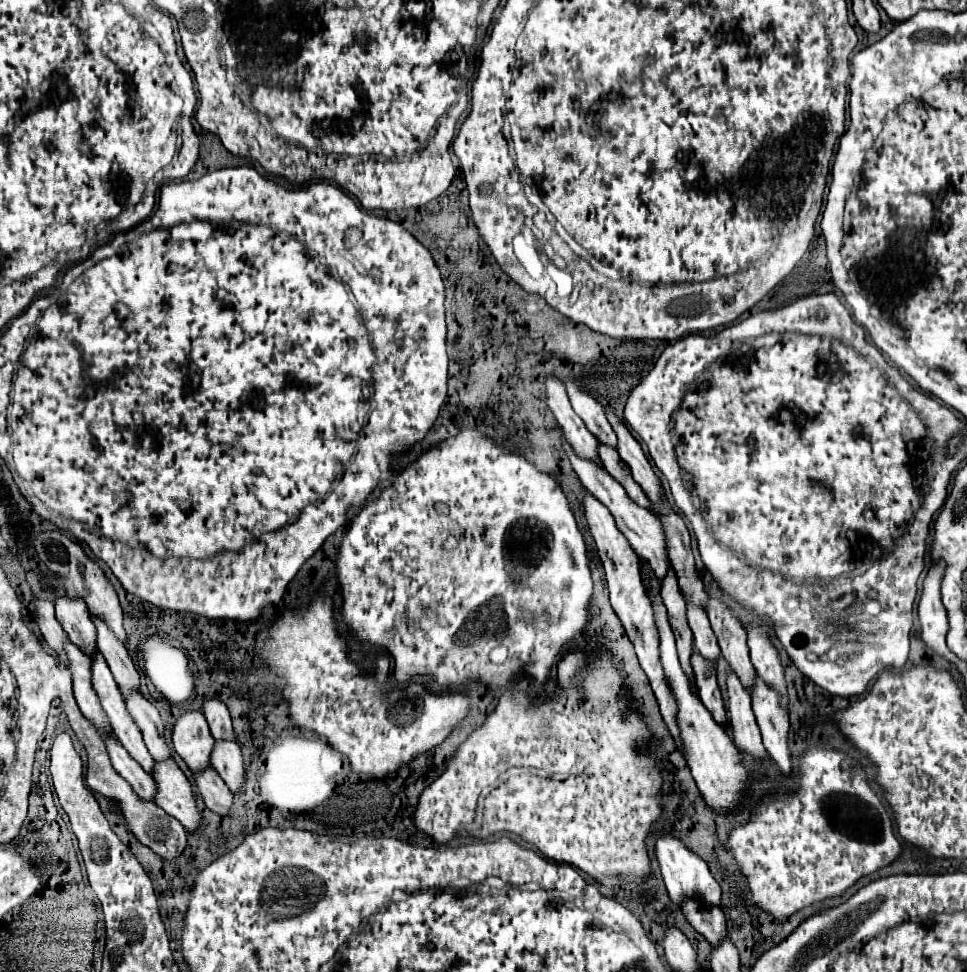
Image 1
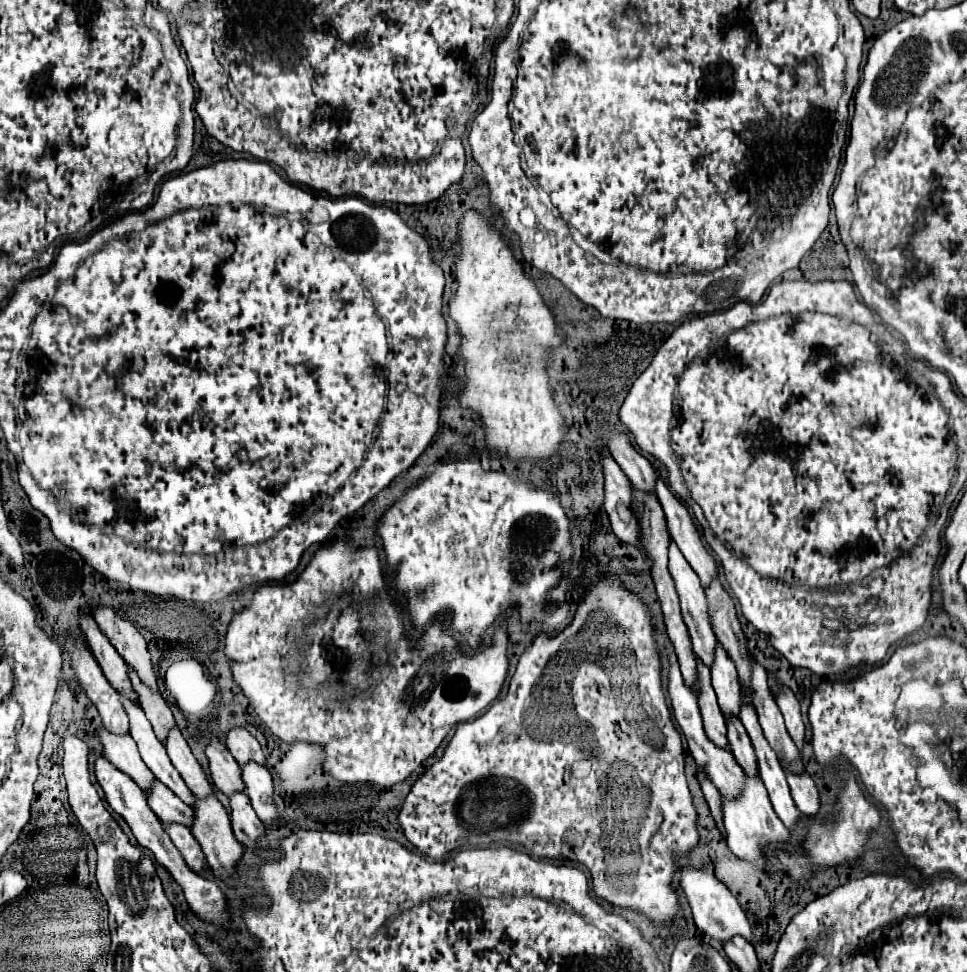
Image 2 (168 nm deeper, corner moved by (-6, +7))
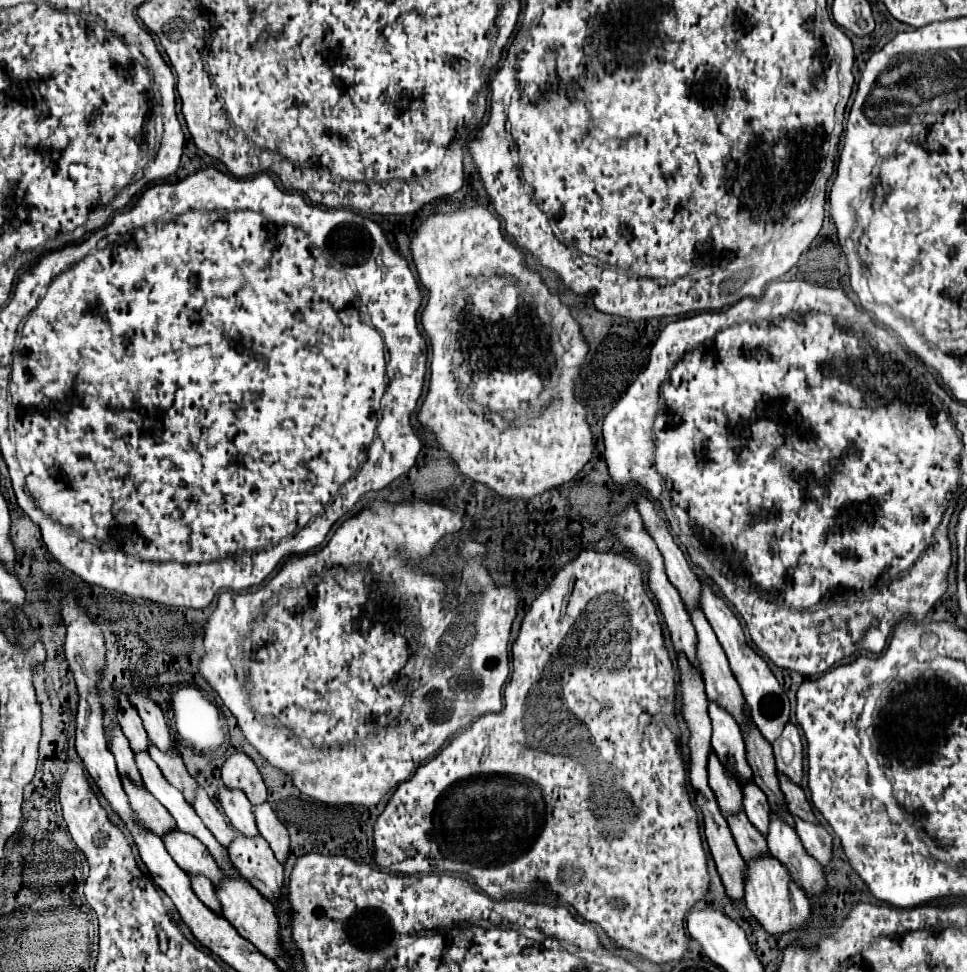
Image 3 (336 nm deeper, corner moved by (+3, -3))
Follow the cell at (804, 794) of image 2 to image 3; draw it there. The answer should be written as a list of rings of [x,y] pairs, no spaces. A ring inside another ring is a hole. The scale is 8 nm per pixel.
[[[794,817],[796,833],[802,839],[804,847],[820,865],[826,865],[832,859],[832,837],[820,823],[810,823],[800,817]]]

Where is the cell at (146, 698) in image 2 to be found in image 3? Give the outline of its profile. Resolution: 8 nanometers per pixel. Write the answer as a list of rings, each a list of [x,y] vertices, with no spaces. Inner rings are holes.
[[[148,741],[148,753],[150,757],[156,761],[156,765],[160,767],[162,775],[176,787],[184,793],[186,801],[190,803],[192,801],[192,789],[196,789],[196,781],[190,777],[186,765],[182,763],[182,757],[178,753],[178,749],[168,749],[168,751],[162,751],[158,749],[152,741]]]

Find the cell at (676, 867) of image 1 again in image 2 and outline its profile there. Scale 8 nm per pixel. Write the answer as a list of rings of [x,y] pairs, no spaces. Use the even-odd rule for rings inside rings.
[[[689,865],[681,867],[681,887],[687,895],[689,905],[691,905],[695,925],[705,935],[717,939],[719,943],[727,943],[735,935],[745,937],[745,941],[749,941],[749,943],[753,941],[753,931],[751,931],[751,925],[749,925],[749,919],[747,919],[745,911],[737,903],[737,899],[729,893],[729,889],[715,879],[715,875],[711,871],[699,871],[699,869],[693,869]]]

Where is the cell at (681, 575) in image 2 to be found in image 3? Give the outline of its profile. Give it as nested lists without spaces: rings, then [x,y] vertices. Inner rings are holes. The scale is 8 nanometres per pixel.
[[[692,607],[690,609],[690,621],[696,629],[696,659],[698,659],[698,665],[700,665],[700,671],[702,671],[702,679],[706,683],[706,695],[710,701],[720,701],[720,705],[726,705],[726,709],[732,713],[732,717],[738,721],[740,729],[744,729],[744,715],[740,713],[740,709],[746,705],[744,697],[742,697],[742,689],[728,665],[728,659],[724,657],[724,651],[720,649],[720,643],[716,641],[716,635],[708,623],[708,619],[704,617],[704,613],[698,609],[698,607]]]

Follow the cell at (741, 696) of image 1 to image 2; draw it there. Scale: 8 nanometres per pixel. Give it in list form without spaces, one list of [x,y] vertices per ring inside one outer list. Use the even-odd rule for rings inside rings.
[[[743,705],[739,717],[751,737],[751,743],[753,743],[753,749],[755,749],[755,755],[759,761],[759,775],[761,775],[761,781],[765,783],[767,793],[769,793],[769,801],[773,803],[777,817],[789,829],[793,829],[801,821],[801,811],[797,811],[797,807],[791,799],[785,771],[783,771],[775,751],[769,747],[767,739],[763,737],[763,731],[761,731],[761,725],[757,721],[757,713],[753,711],[753,707]]]

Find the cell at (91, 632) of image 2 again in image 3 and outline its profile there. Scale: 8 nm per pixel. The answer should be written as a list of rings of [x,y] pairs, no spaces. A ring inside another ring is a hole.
[[[122,693],[118,695],[118,723],[124,731],[124,735],[128,737],[132,751],[146,749],[148,735],[146,735],[146,729],[142,725],[142,719],[140,719],[138,711],[132,707],[132,703]]]

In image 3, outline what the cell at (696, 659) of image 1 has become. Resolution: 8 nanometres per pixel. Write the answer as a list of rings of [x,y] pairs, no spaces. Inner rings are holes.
[[[750,779],[748,783],[740,783],[742,785],[742,795],[744,795],[744,811],[748,813],[748,819],[752,821],[752,825],[756,825],[756,829],[760,829],[760,833],[764,833],[764,829],[768,829],[768,813],[770,813],[770,805],[766,795],[754,785],[754,781]]]

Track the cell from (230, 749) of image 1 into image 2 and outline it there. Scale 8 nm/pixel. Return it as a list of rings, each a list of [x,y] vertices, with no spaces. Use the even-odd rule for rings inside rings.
[[[247,763],[241,767],[241,771],[243,771],[243,781],[247,785],[247,795],[251,799],[251,805],[255,809],[257,817],[267,825],[277,825],[279,813],[277,813],[277,805],[273,801],[271,773],[257,763]]]

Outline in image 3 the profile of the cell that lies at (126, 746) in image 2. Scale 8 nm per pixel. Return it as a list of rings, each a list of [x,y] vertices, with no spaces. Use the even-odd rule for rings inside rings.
[[[122,777],[122,785],[132,811],[140,817],[140,821],[144,821],[144,825],[148,825],[148,829],[154,829],[154,833],[160,835],[166,833],[166,829],[176,827],[170,813],[156,801],[156,797],[152,797],[152,793],[148,793],[148,789],[144,789],[144,785],[138,785],[130,777]]]

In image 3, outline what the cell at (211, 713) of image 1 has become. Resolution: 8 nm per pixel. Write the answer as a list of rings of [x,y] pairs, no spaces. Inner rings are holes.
[[[234,751],[222,765],[222,781],[226,787],[242,789],[252,803],[266,801],[266,787],[256,763],[244,753]]]

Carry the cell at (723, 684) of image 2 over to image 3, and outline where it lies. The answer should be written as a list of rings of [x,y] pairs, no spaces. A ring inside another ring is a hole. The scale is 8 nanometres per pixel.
[[[716,701],[708,703],[708,713],[712,719],[712,749],[720,757],[722,765],[726,765],[740,781],[750,779],[752,769],[746,763],[744,741],[736,719],[732,719],[732,715]]]

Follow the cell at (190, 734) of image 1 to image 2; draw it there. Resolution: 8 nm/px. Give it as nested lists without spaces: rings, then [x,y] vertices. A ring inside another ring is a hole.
[[[209,737],[207,757],[211,779],[219,791],[223,791],[225,795],[245,791],[245,783],[241,783],[241,767],[237,765],[223,741],[219,741],[217,737]]]

